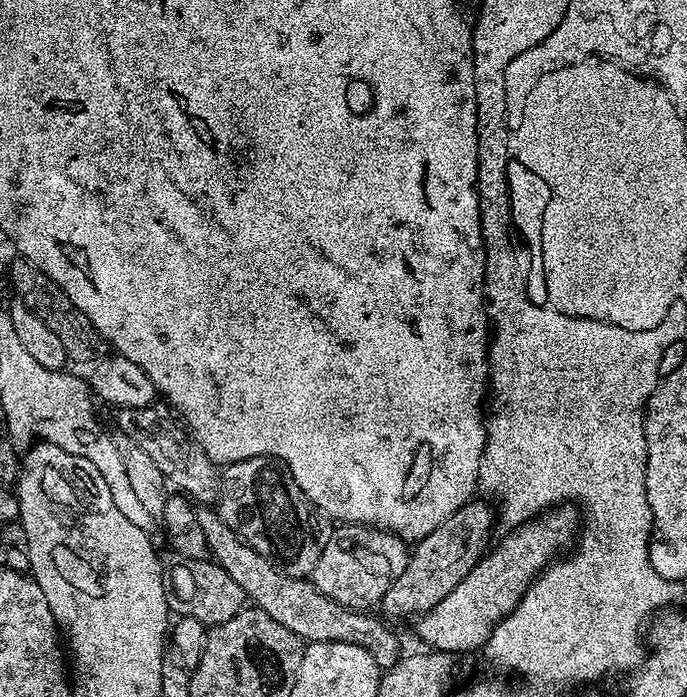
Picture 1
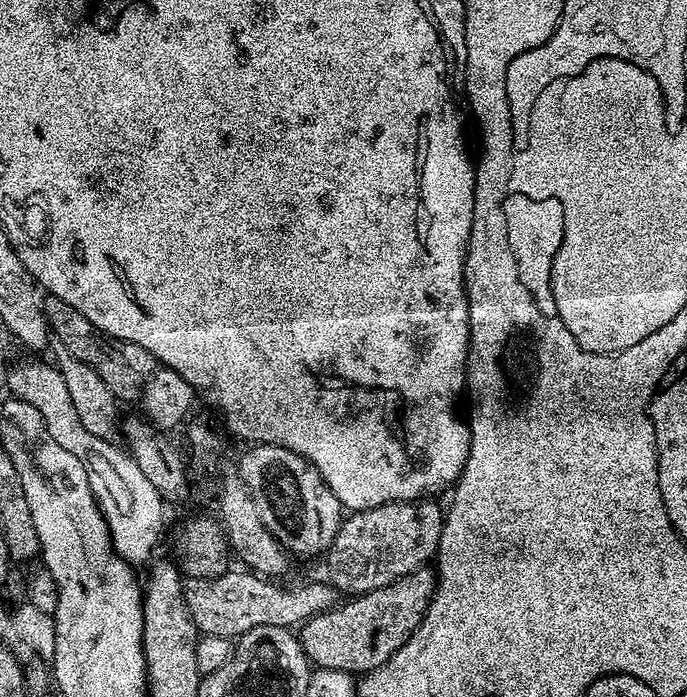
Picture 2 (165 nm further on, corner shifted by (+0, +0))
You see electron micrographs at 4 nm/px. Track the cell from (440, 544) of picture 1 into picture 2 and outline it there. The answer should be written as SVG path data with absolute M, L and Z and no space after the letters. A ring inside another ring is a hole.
M423 566L381 589L353 595L328 612L319 612L299 629L300 644L316 668L330 668L353 674L372 672L382 666L418 630L436 592L437 575Z

